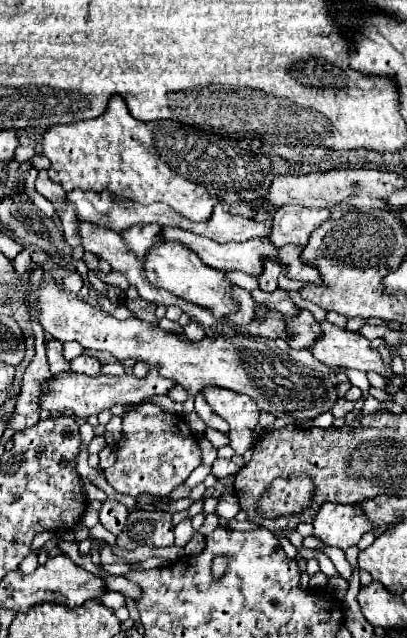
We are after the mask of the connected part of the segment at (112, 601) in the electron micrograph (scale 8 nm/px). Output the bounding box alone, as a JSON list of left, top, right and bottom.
[97,591,125,609]

